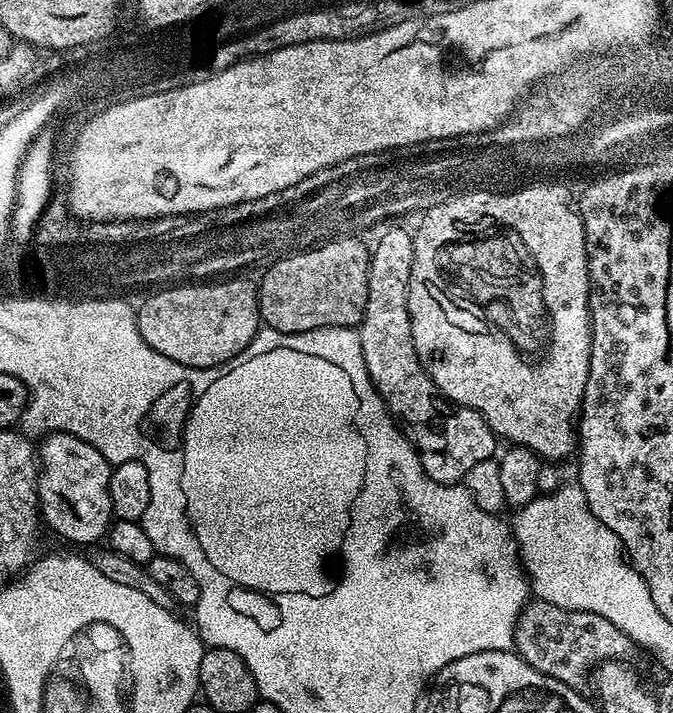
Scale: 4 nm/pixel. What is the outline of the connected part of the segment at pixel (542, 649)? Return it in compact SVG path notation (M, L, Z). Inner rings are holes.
M529 599L513 630L514 651L534 670L577 690L592 676L596 665L606 660L623 661L634 651L632 639L614 622L593 612L554 606L545 600Z

